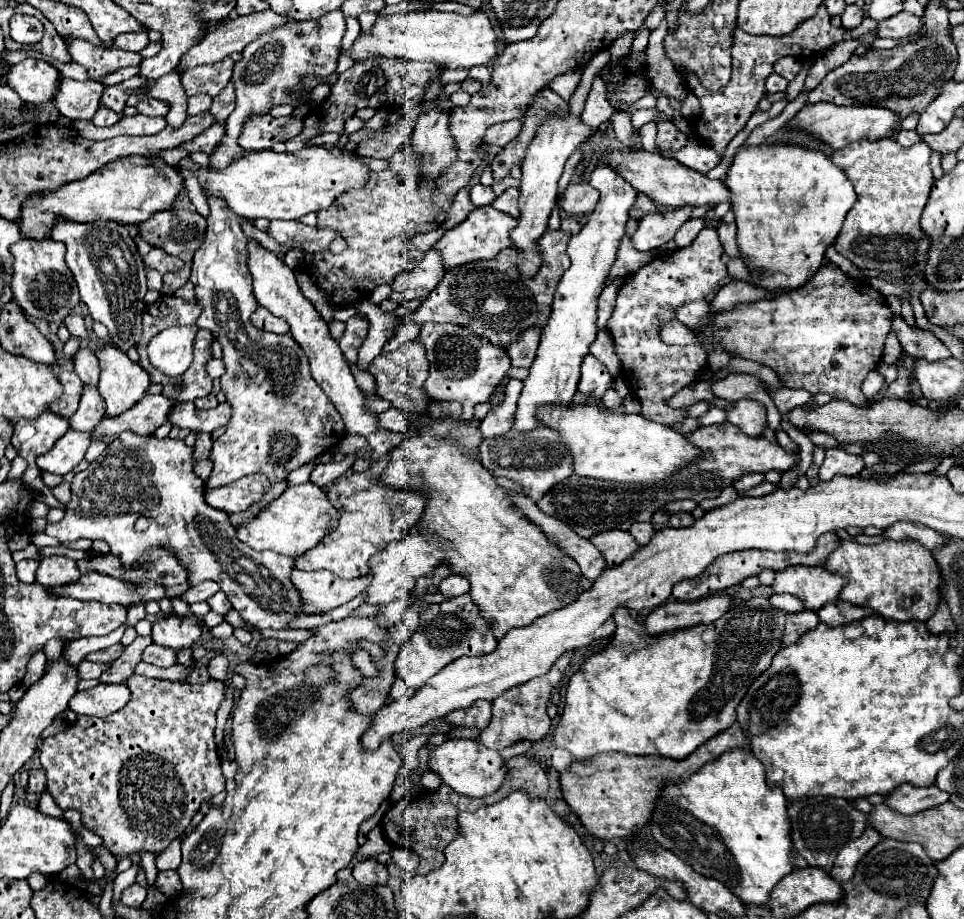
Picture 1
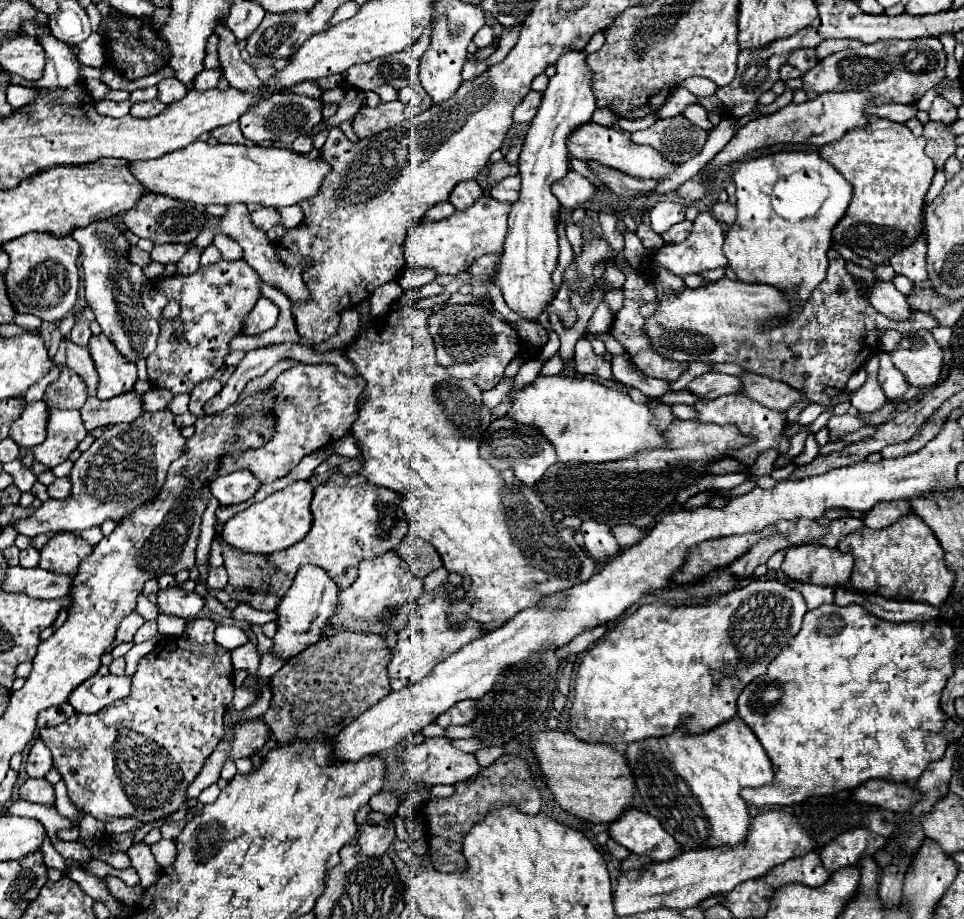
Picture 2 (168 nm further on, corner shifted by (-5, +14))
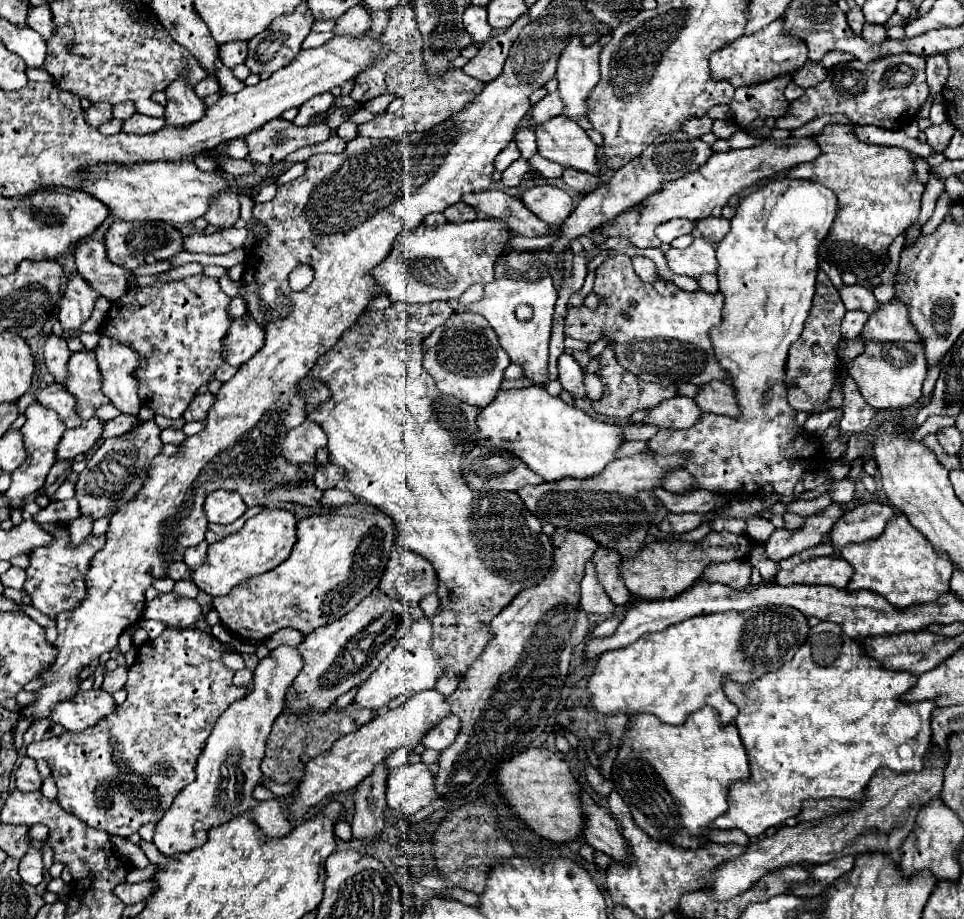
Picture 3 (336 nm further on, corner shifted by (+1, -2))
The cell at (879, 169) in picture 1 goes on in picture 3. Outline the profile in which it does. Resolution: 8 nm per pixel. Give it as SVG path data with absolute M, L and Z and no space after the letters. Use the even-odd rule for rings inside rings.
M827 124L821 134L813 138L821 154L811 162L797 164L795 168L787 170L787 178L805 178L811 182L819 182L827 188L831 188L839 200L837 204L837 216L835 222L823 240L823 246L819 246L819 258L827 260L829 264L837 266L839 272L851 272L859 280L867 280L873 276L879 276L885 268L887 260L887 246L903 234L909 226L917 222L917 216L921 212L921 196L923 196L923 186L917 180L917 174L913 172L913 158L907 150L895 148L895 146L875 146L875 144L865 144L859 142L853 136L853 130L845 124Z

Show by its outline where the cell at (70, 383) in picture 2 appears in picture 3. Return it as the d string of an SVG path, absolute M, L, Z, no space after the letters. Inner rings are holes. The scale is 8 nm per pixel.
M55 382L55 384L45 386L45 388L37 394L37 400L39 400L43 406L55 410L55 412L59 414L61 422L65 424L65 428L79 428L81 418L79 418L77 412L75 412L75 398L73 398L61 384Z

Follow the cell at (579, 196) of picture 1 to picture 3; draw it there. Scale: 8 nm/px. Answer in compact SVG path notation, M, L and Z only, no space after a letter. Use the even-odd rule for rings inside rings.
M547 184L527 188L521 200L539 220L553 226L561 226L573 210L573 198L565 190Z

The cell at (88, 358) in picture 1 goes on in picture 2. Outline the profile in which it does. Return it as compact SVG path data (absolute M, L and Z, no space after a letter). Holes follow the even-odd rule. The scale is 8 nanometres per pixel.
M77 322L69 334L71 342L83 348L89 348L89 338L91 338L91 330L89 330L89 322Z

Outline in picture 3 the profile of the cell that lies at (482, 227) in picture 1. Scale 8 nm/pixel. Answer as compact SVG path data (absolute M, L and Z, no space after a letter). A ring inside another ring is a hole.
M473 220L461 224L443 224L439 228L425 228L419 226L411 232L401 234L387 260L379 264L379 268L371 270L375 284L383 288L383 294L391 300L409 302L409 304L427 304L435 300L455 300L459 298L471 284L487 284L493 280L493 264L497 256L503 252L503 246L509 240L509 232L497 220Z

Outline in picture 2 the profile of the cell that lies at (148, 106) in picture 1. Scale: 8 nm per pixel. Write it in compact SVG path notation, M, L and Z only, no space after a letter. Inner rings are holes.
M157 86L153 88L143 88L143 90L135 90L131 92L131 98L129 98L133 104L135 102L147 102L147 100L157 100Z

